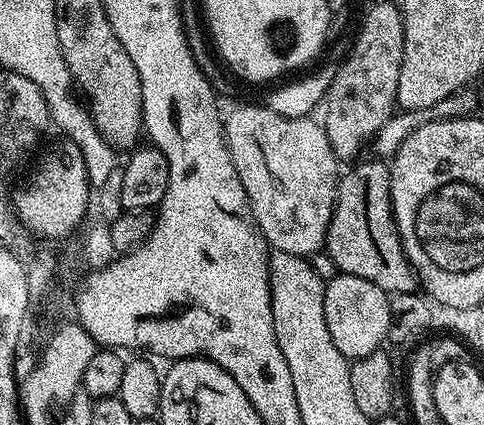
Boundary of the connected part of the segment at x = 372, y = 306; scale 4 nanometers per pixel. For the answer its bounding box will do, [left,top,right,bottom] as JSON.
[325,273,391,362]

